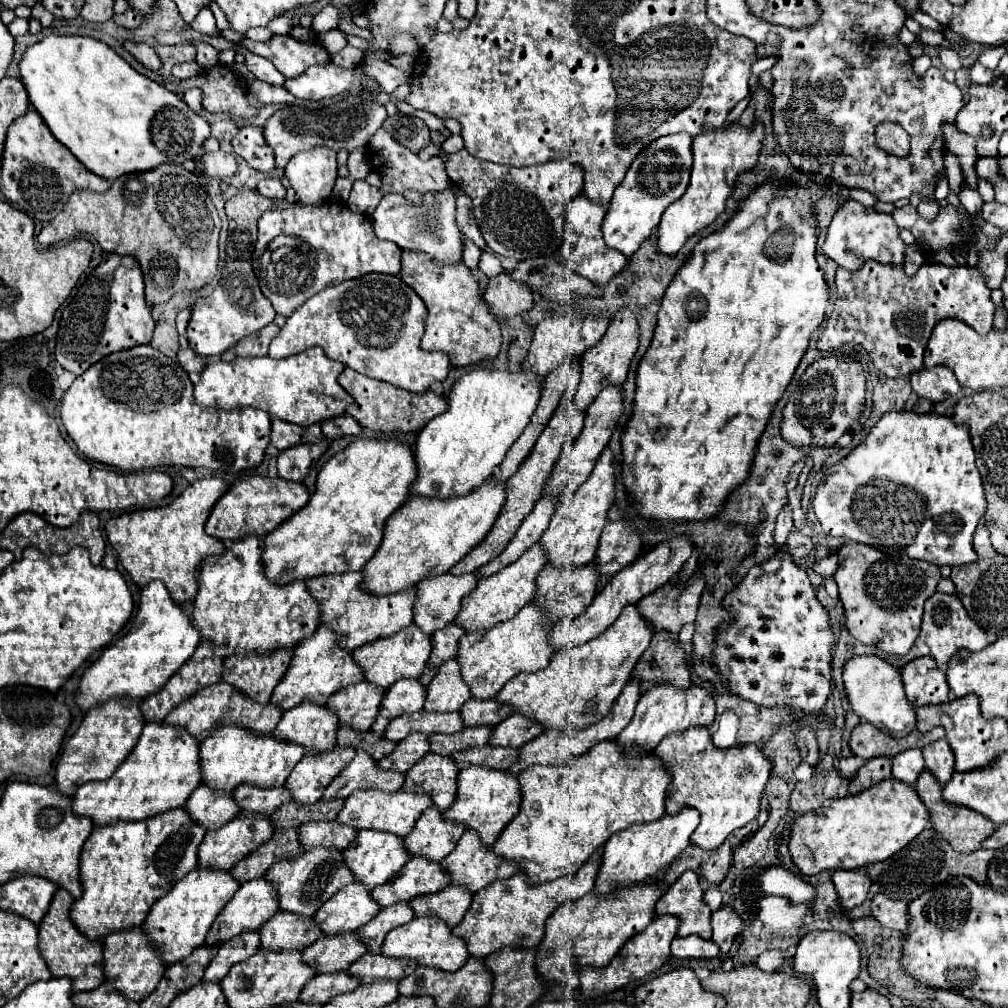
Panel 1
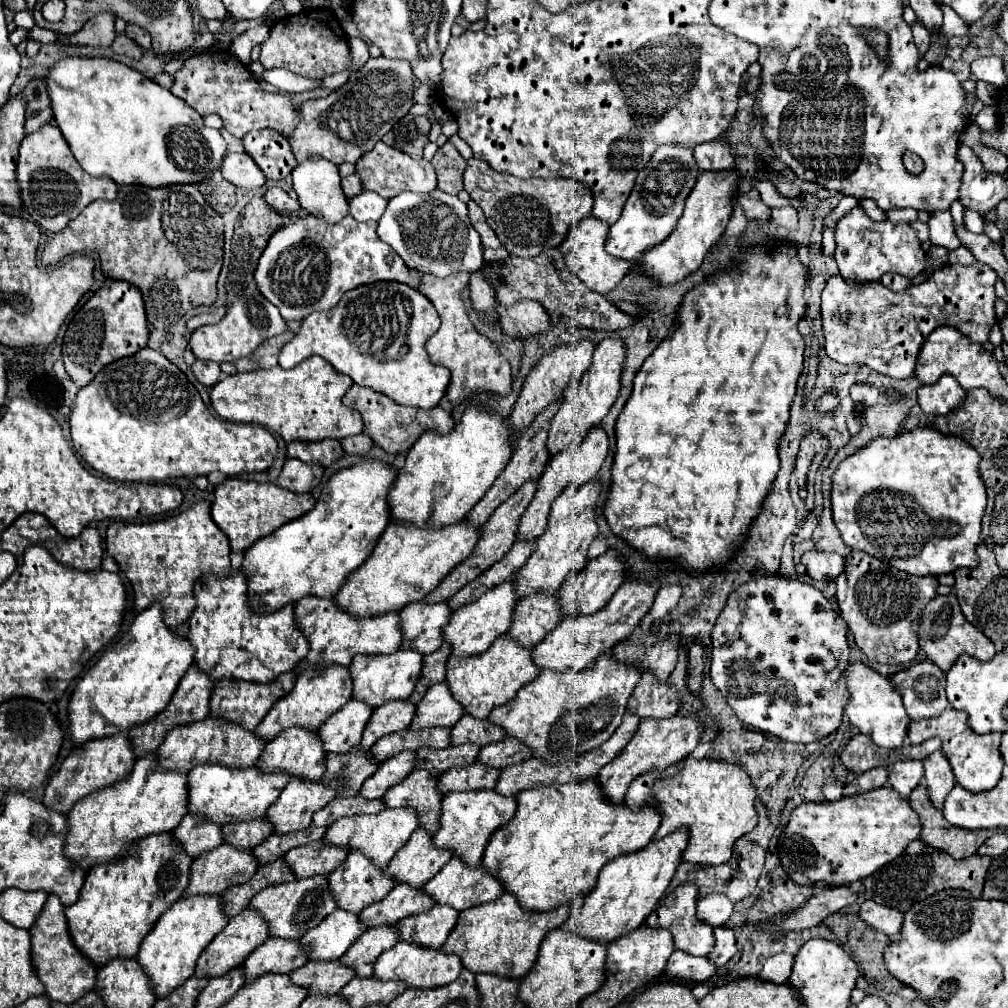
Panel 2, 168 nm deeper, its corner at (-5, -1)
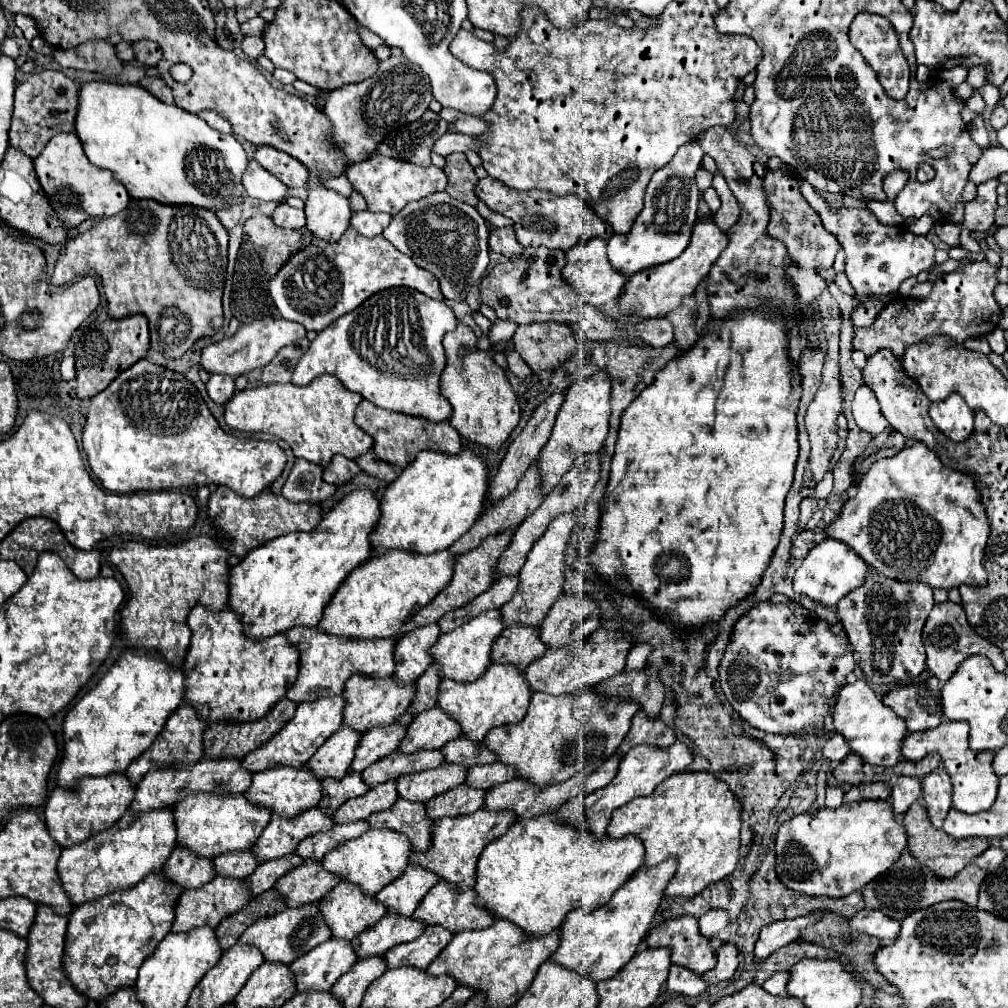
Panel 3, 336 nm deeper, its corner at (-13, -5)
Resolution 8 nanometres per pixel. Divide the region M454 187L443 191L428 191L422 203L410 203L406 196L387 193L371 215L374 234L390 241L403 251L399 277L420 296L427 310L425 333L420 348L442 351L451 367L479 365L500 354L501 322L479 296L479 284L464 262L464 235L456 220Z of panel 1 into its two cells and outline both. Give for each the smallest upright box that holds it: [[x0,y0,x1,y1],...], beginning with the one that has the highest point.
[[371,187,465,266],[399,251,502,367]]

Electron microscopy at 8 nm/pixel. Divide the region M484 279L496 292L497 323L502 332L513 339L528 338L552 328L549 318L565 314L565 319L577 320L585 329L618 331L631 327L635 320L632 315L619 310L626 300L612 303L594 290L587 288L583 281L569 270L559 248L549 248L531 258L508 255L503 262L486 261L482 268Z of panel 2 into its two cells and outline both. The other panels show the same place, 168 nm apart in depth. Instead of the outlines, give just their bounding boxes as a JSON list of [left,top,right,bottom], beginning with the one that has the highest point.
[[482,248,635,331],[496,300,552,341]]

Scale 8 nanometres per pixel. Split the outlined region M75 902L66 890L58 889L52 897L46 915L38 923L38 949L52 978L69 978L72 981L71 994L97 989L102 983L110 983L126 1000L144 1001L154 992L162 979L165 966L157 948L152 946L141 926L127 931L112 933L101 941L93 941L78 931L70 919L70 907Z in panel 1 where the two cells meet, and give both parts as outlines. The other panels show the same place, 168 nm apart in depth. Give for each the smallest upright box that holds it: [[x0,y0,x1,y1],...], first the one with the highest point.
[[38,889,105,994],[103,926,165,1004]]

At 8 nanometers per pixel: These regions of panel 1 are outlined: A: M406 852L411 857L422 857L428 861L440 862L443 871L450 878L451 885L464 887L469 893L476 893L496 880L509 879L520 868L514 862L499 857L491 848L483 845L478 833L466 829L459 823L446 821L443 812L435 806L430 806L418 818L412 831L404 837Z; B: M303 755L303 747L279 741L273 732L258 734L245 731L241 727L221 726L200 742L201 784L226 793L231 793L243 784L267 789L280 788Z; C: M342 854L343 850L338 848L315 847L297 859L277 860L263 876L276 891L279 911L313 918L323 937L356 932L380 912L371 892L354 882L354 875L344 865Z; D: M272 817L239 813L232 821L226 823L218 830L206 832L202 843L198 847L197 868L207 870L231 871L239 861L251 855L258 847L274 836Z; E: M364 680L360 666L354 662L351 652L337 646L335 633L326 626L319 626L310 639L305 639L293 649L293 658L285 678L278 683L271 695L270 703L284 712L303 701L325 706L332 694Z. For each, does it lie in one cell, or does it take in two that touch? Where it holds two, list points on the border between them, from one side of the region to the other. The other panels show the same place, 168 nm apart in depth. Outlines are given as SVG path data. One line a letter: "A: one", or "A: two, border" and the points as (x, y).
A: two, border (466, 829), (453, 848), (438, 861)
B: one
C: two, border (353, 882), (350, 882), (341, 891), (336, 892), (313, 917)
D: one
E: one

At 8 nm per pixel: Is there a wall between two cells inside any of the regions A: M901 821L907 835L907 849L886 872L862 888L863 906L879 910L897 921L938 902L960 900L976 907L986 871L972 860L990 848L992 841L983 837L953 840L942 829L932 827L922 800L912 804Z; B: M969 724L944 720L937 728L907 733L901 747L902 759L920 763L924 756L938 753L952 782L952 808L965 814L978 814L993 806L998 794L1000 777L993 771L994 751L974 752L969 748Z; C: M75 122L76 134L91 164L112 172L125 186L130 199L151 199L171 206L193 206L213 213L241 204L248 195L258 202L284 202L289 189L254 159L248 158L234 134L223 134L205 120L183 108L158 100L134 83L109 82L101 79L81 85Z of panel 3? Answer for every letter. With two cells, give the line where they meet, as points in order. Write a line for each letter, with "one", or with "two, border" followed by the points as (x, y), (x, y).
A: two, border (906, 850), (927, 868), (942, 877), (953, 876), (971, 863)
B: one
C: two, border (250, 159), (241, 177), (243, 191), (246, 194)

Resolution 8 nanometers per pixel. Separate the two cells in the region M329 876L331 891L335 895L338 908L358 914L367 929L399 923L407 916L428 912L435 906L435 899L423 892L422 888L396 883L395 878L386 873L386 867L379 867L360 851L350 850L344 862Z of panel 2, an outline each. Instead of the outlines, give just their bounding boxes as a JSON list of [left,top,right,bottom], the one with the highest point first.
[[329,850,396,914],[358,883,435,929]]

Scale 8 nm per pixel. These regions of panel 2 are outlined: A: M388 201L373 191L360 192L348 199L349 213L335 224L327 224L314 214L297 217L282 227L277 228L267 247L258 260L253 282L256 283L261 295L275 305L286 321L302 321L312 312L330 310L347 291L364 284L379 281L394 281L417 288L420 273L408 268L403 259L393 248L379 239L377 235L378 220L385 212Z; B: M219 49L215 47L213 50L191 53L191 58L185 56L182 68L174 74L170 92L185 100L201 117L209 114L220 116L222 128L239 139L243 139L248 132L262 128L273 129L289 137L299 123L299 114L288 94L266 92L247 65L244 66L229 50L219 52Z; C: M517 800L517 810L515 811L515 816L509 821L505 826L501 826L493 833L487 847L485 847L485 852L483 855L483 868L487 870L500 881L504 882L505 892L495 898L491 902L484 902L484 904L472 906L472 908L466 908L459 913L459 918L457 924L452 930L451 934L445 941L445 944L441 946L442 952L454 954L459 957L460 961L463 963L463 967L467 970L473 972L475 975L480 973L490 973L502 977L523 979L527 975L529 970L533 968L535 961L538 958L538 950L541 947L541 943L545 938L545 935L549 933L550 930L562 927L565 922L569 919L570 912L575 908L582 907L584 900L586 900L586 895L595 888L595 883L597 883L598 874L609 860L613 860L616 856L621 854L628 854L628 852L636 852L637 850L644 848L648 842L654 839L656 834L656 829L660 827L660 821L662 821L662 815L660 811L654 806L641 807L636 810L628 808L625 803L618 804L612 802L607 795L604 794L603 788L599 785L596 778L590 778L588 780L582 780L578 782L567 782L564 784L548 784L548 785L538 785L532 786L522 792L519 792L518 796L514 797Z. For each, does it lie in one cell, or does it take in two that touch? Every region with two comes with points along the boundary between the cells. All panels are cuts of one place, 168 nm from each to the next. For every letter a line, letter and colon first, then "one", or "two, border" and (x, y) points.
A: two, border (348, 215), (352, 215), (358, 221), (377, 221)
B: one
C: two, border (505, 891), (510, 891), (526, 909), (534, 911), (544, 911), (576, 895), (585, 895)

